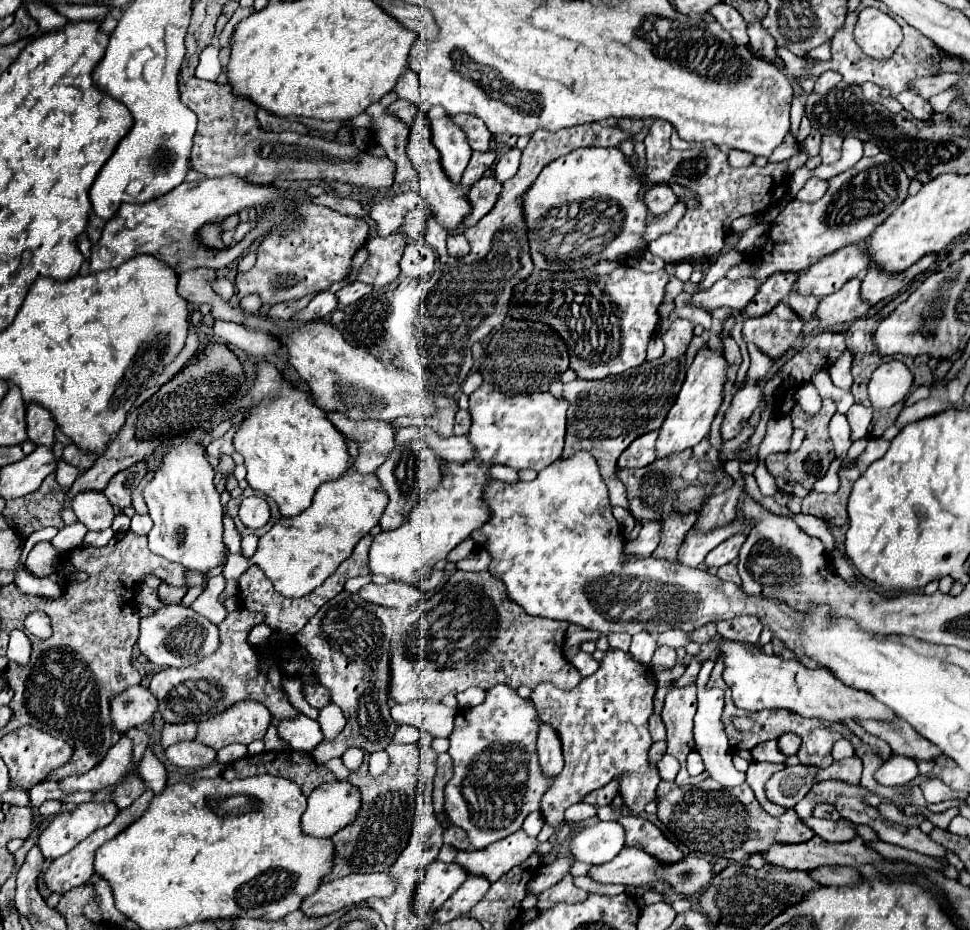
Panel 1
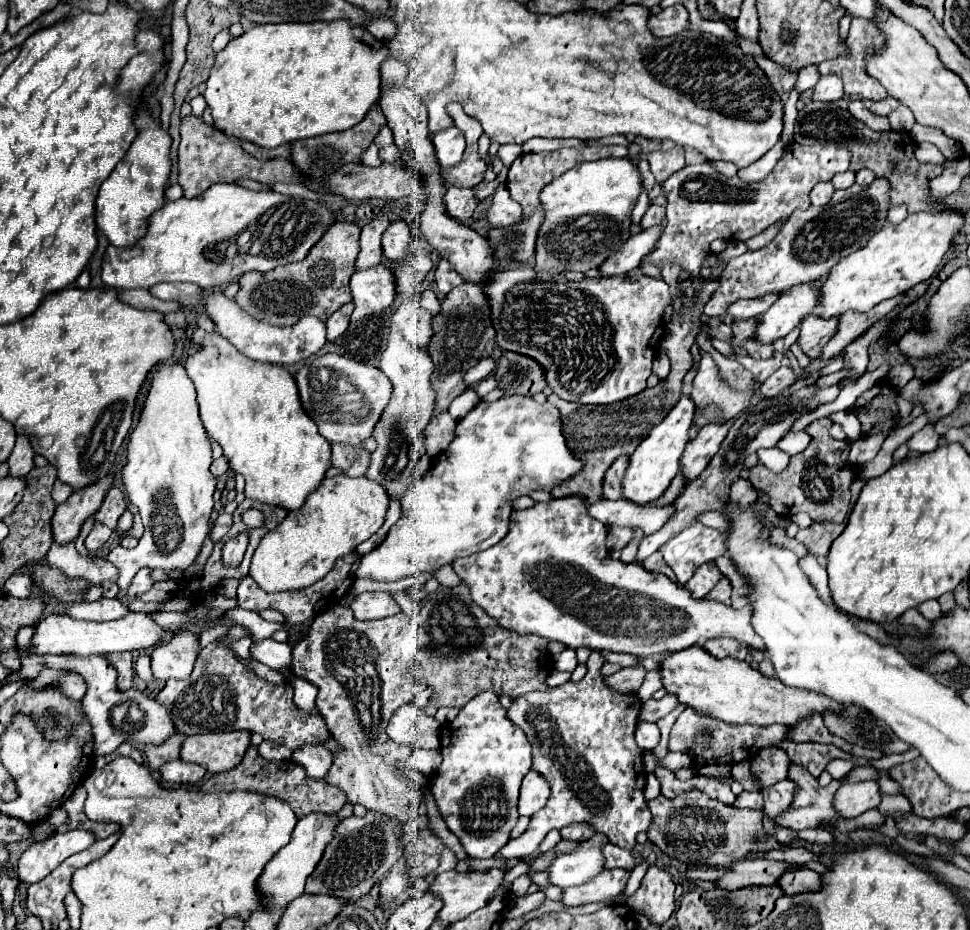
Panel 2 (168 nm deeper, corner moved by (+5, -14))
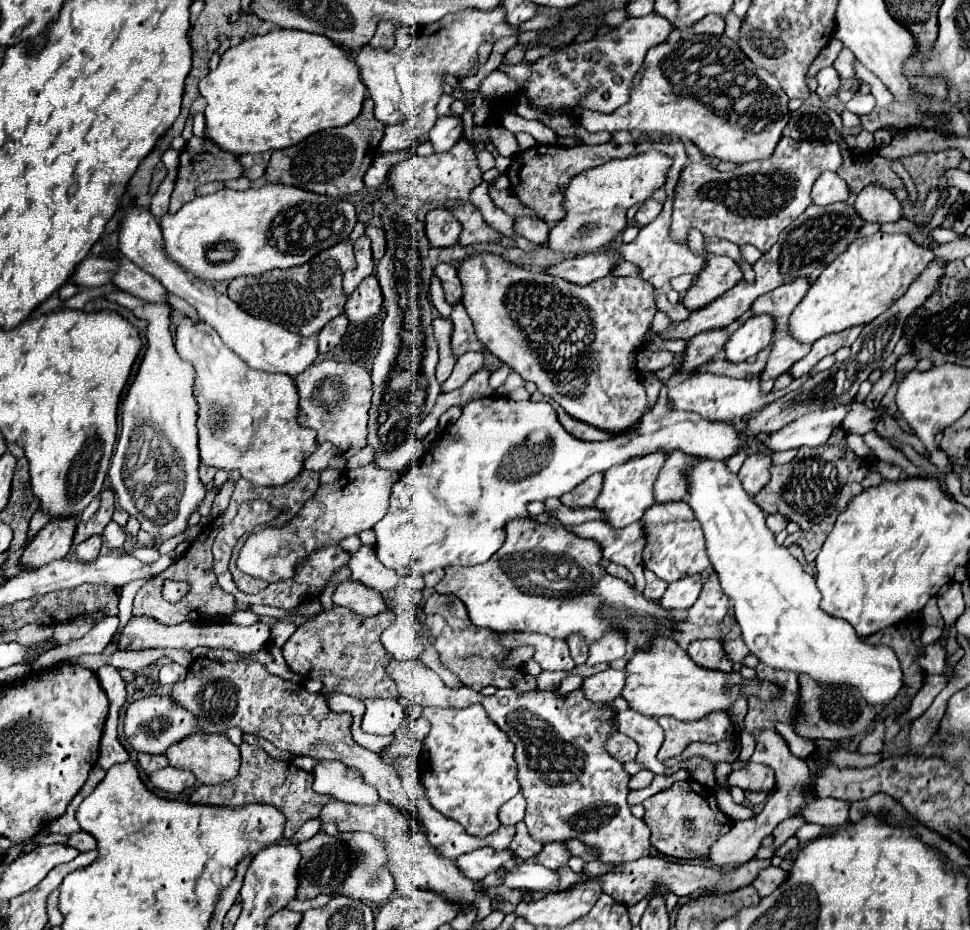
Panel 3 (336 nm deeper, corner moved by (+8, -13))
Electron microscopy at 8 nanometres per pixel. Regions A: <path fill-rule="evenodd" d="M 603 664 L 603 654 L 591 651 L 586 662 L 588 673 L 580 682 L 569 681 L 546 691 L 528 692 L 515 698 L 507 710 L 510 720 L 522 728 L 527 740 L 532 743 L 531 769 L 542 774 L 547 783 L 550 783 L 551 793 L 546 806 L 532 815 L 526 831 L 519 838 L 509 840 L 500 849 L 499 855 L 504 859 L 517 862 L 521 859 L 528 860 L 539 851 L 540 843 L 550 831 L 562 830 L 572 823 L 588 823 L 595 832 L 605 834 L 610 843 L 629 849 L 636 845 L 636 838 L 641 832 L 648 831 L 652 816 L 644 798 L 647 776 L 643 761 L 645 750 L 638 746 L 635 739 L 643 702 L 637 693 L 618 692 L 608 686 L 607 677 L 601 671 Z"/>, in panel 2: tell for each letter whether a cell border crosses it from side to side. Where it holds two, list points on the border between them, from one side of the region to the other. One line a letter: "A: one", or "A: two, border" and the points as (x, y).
A: one

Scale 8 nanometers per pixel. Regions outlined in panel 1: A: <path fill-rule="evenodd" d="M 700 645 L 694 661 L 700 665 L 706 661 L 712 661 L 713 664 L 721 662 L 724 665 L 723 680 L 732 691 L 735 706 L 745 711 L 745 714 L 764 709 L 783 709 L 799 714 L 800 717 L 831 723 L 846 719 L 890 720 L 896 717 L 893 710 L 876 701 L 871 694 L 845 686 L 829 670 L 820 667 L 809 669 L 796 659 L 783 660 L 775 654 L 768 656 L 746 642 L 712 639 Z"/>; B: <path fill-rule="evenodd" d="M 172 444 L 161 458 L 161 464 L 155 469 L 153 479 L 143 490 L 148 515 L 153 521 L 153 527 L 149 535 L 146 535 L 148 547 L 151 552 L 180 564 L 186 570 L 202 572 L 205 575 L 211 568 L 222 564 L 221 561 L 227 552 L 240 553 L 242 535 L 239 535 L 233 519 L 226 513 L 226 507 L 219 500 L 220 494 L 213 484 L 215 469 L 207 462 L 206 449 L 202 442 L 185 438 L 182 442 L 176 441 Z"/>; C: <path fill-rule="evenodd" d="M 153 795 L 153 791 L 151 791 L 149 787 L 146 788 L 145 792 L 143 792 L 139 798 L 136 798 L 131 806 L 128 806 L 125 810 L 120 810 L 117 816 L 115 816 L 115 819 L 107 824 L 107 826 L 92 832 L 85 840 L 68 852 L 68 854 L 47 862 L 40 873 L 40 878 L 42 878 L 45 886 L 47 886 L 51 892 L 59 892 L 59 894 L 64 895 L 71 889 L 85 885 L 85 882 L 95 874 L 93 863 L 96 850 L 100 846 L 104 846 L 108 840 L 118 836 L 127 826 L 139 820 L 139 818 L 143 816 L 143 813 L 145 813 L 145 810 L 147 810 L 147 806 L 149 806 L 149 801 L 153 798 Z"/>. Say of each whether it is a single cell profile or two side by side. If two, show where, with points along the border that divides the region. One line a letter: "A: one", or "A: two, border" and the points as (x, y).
A: one
B: two, border (226, 513), (222, 518), (222, 543), (227, 551)
C: one

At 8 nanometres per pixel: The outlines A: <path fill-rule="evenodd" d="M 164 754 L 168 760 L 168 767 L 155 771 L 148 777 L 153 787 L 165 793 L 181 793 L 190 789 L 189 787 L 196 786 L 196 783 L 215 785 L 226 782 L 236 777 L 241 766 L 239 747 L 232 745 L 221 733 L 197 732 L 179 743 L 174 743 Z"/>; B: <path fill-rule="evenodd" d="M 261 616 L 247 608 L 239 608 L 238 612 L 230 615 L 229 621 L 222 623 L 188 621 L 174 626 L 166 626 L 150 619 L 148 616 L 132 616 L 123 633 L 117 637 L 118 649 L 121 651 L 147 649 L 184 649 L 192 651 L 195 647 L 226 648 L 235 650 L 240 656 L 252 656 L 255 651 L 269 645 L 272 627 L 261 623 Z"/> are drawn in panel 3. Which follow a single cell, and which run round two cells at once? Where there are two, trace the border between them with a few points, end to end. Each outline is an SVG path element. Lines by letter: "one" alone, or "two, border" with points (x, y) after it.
A: two, border (168, 766), (189, 770), (197, 782)
B: two, border (230, 619), (234, 624), (239, 625), (259, 622)

